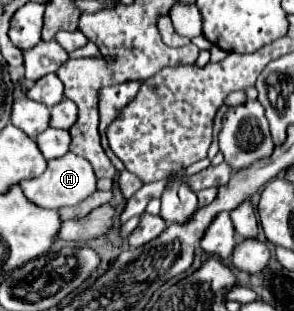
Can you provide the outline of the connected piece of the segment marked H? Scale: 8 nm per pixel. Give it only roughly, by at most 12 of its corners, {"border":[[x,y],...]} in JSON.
{"border":[[76,154],[48,160],[20,182],[30,202],[76,206],[94,194],[92,164]]}

